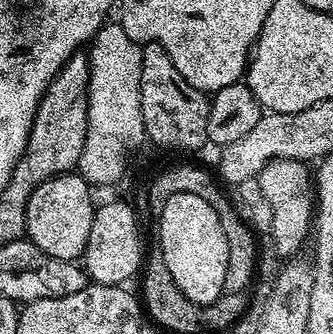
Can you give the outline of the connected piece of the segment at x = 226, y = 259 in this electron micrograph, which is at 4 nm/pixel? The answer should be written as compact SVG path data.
M174 194L163 197L164 205L160 208L160 248L159 256L166 262L166 270L174 278L174 286L190 298L195 304L209 304L220 296L226 289L226 270L230 262L230 246L226 242L226 234L222 230L222 222L218 218L218 210L206 202L206 198L198 198L198 194Z

